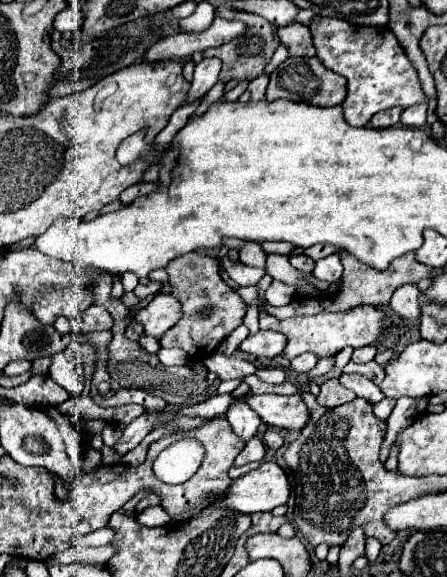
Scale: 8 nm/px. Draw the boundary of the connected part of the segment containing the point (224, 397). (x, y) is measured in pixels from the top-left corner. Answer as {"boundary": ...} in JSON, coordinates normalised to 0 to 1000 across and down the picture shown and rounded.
{"boundary":[[[485,683],[485,686],[463,690],[463,693],[450,697],[450,700],[405,707],[400,718],[418,718],[418,721],[454,721],[454,724],[481,724],[481,721],[503,718],[503,714],[508,714],[508,704],[512,704],[517,697],[521,697],[517,683]]]}

